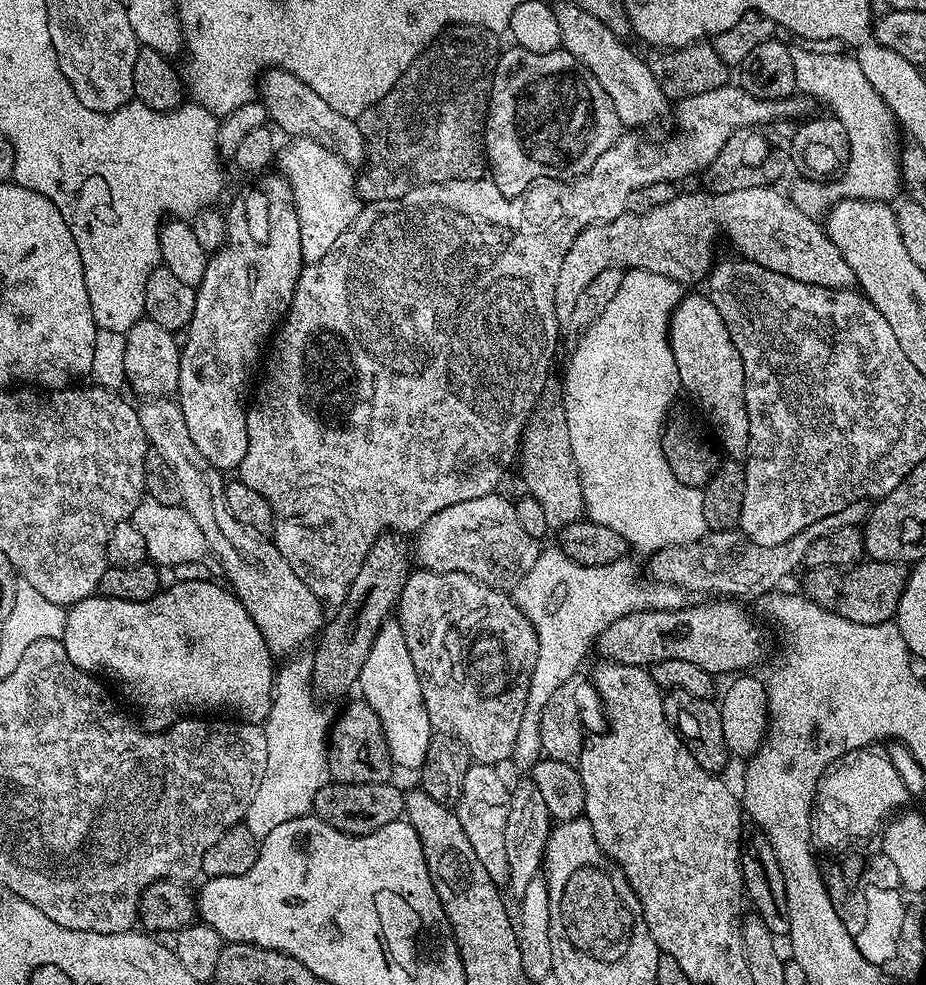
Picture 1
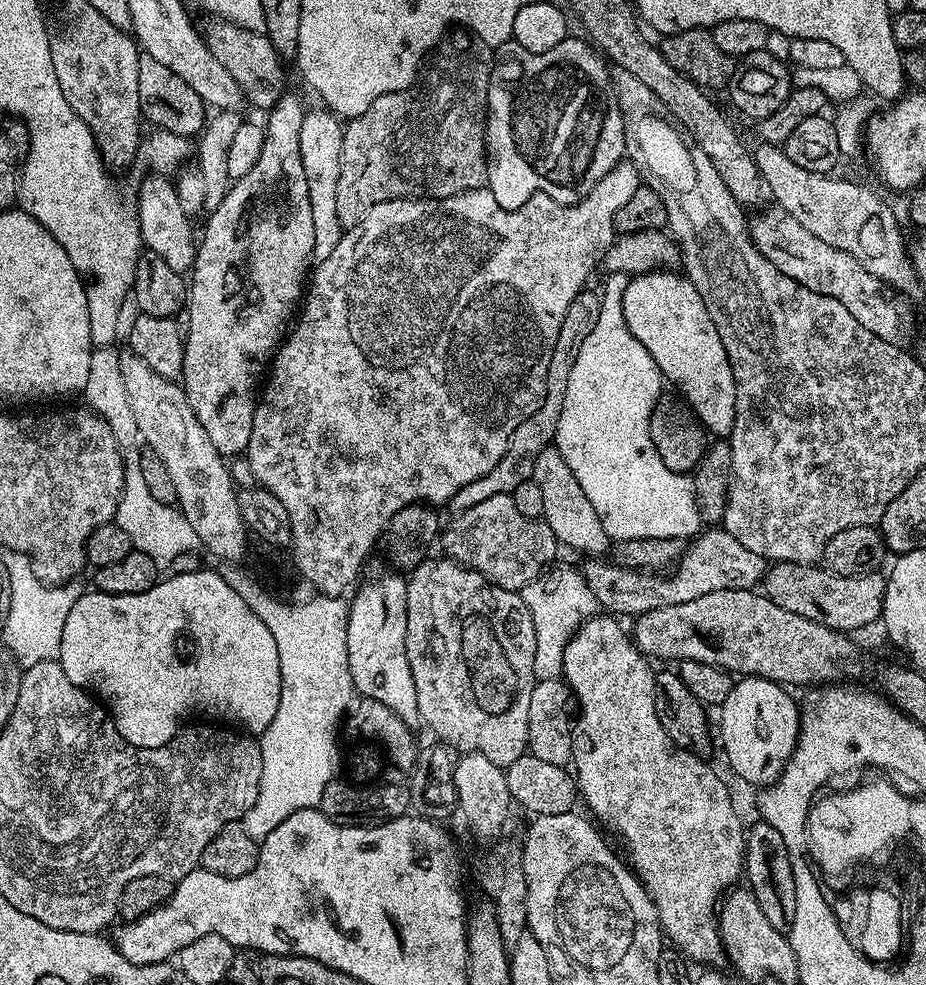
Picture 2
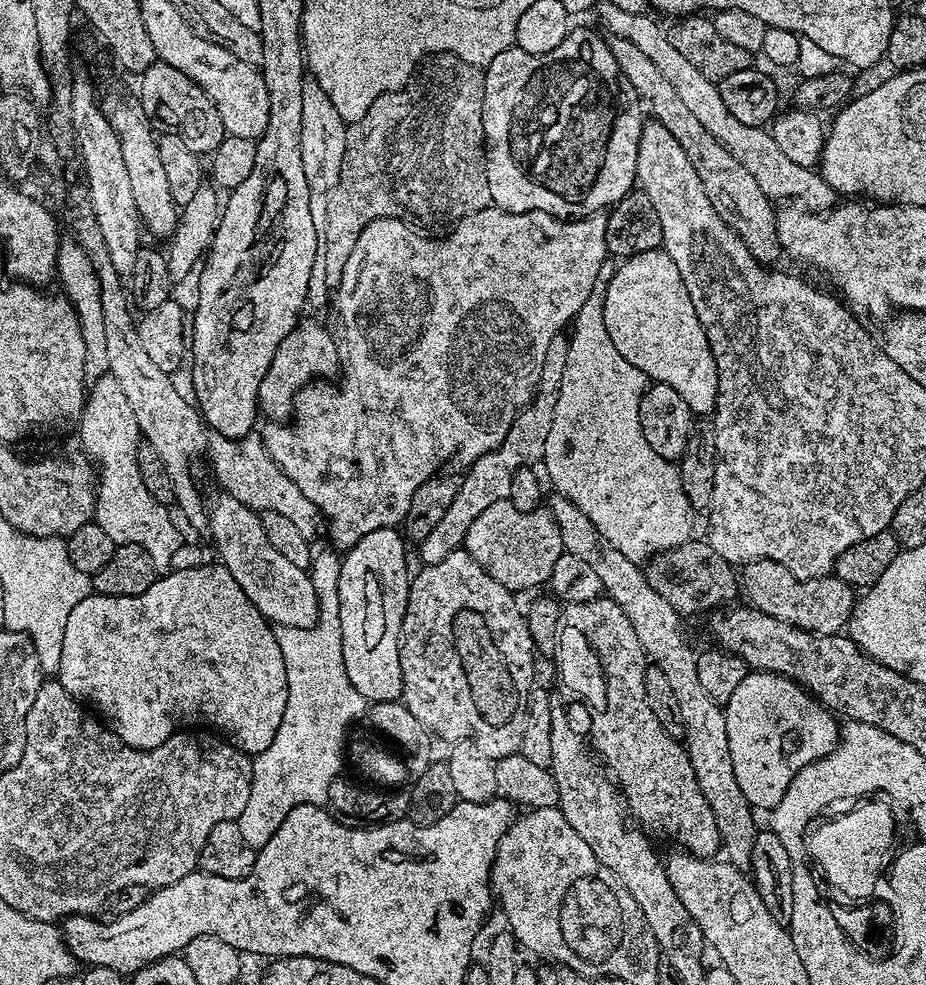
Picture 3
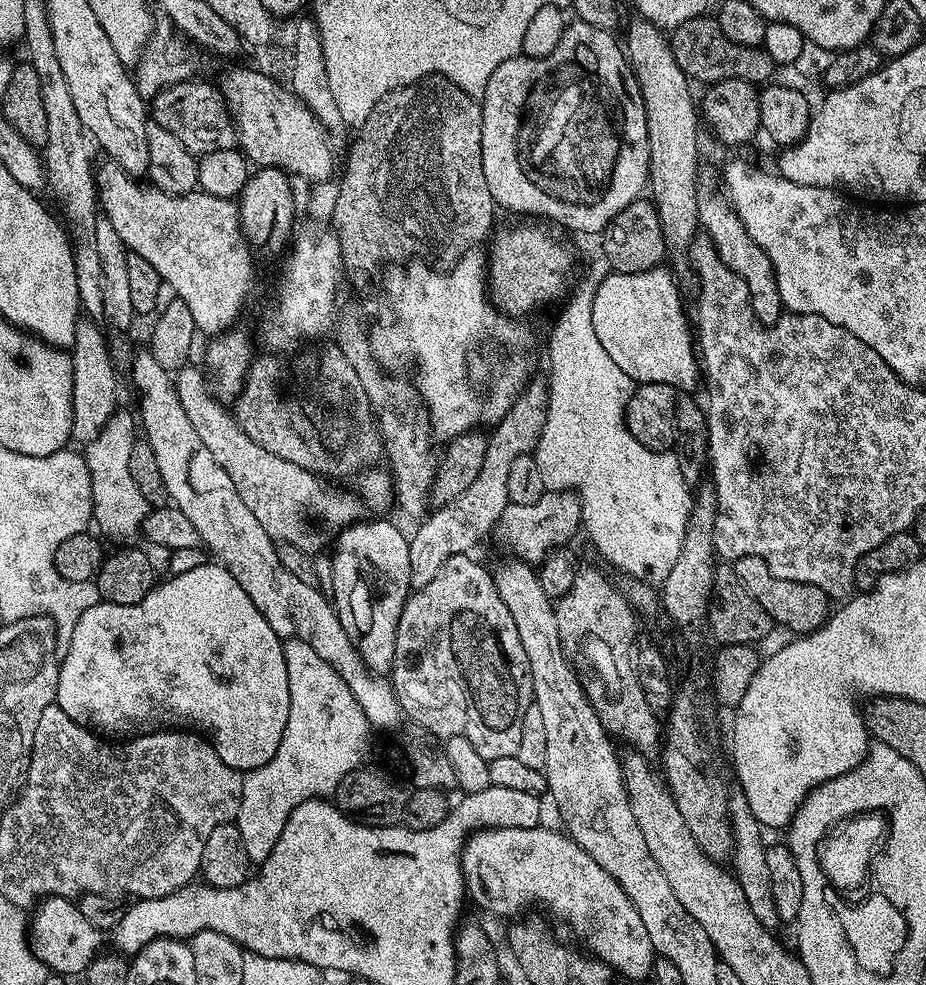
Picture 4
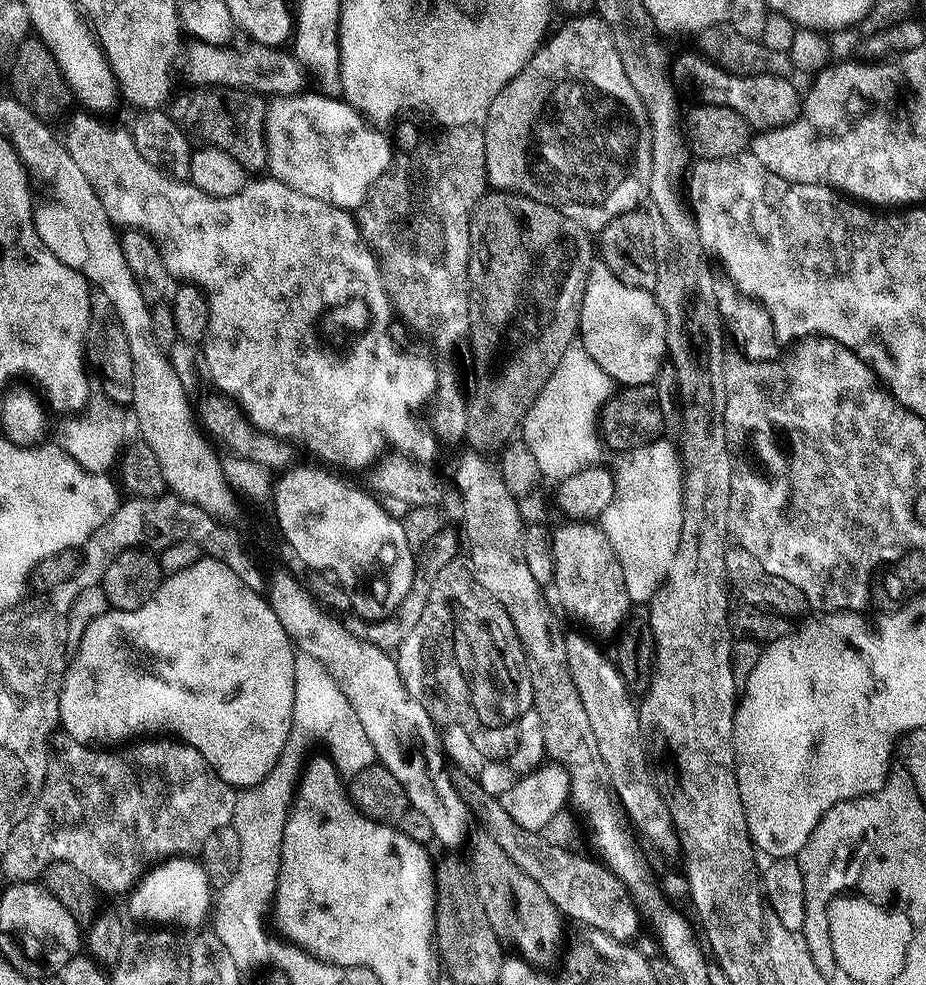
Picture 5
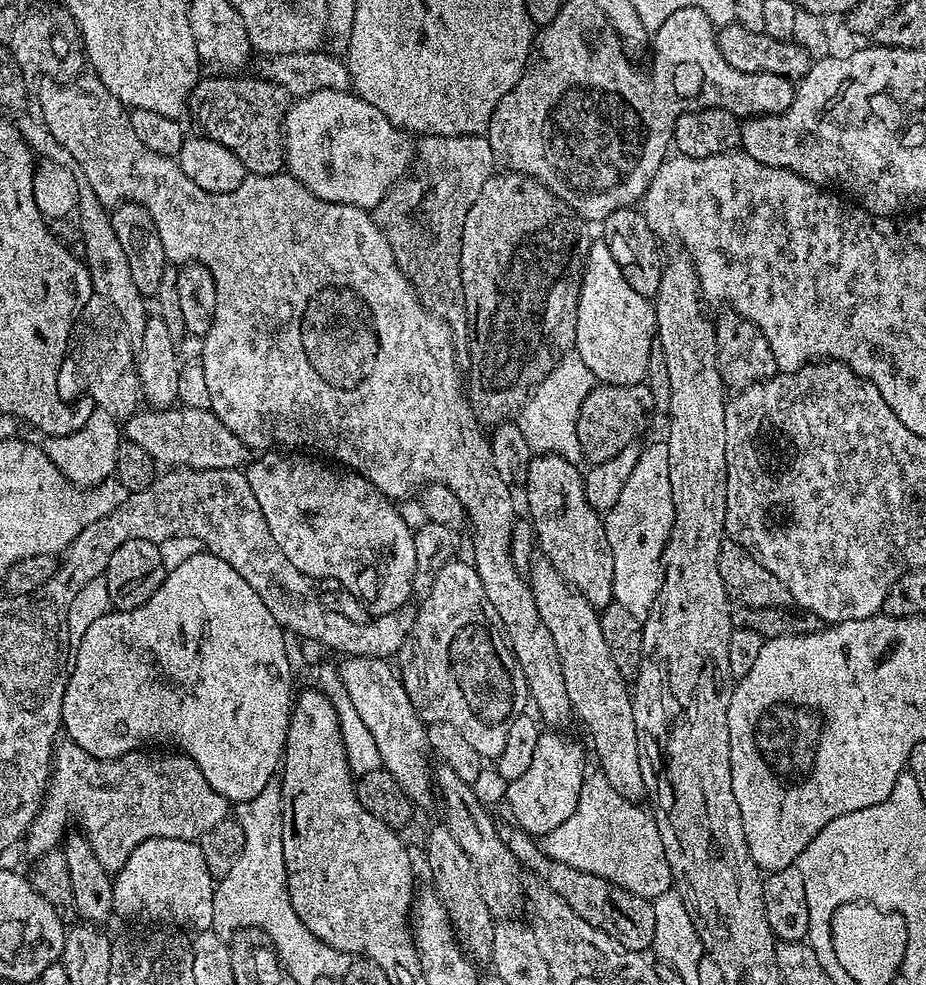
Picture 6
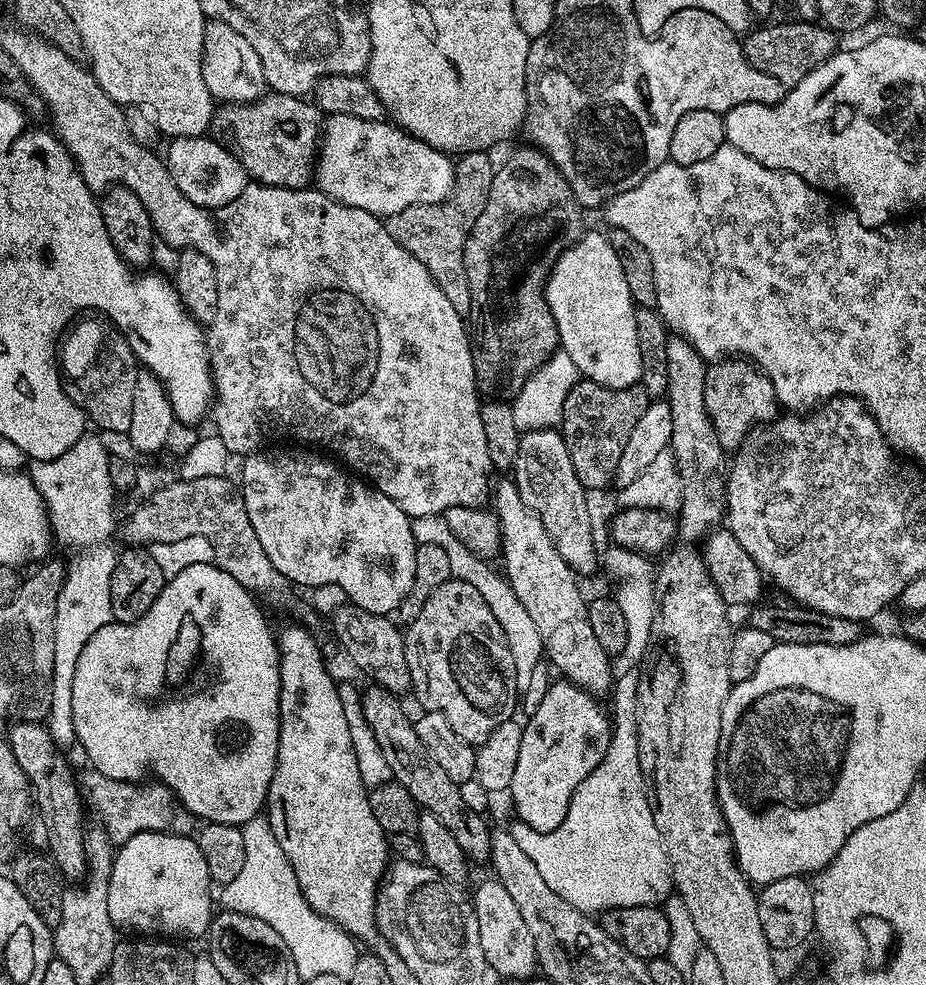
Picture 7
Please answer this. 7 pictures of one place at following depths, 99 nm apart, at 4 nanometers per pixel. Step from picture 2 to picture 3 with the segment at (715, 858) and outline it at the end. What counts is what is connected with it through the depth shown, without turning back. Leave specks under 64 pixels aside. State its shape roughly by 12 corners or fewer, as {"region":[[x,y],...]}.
{"region":[[607,598],[565,603],[556,676],[631,819],[715,857],[714,810]]}

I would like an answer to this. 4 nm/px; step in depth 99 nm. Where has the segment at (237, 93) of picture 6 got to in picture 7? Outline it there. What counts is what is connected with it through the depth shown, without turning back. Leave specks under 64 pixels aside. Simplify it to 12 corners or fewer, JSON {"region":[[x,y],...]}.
{"region":[[269,91],[221,103],[211,139],[255,183],[313,183],[322,113]]}

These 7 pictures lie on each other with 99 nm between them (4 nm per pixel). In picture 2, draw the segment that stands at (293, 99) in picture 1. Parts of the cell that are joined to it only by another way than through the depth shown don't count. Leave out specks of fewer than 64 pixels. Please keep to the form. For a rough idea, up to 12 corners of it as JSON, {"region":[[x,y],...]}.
{"region":[[213,19],[208,49],[240,95],[273,108],[285,61],[263,31]]}

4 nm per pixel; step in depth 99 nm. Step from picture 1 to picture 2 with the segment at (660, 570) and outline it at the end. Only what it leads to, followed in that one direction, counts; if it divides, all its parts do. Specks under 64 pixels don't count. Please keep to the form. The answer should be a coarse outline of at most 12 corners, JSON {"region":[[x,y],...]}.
{"region":[[723,528],[699,533],[670,577],[590,558],[603,611],[634,618],[715,590],[755,589],[768,569]]}

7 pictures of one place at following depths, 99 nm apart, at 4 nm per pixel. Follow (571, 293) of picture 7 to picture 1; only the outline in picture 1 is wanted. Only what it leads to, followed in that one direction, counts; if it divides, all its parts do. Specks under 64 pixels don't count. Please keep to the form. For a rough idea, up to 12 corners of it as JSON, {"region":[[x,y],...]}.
{"region":[[707,295],[668,340],[681,389],[731,459],[748,454],[742,358]]}

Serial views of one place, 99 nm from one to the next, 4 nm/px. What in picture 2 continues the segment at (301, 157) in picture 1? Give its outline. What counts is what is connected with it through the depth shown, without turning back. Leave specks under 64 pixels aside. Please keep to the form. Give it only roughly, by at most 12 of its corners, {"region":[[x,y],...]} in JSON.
{"region":[[309,111],[300,149],[317,261],[342,230],[338,174],[344,124]]}

